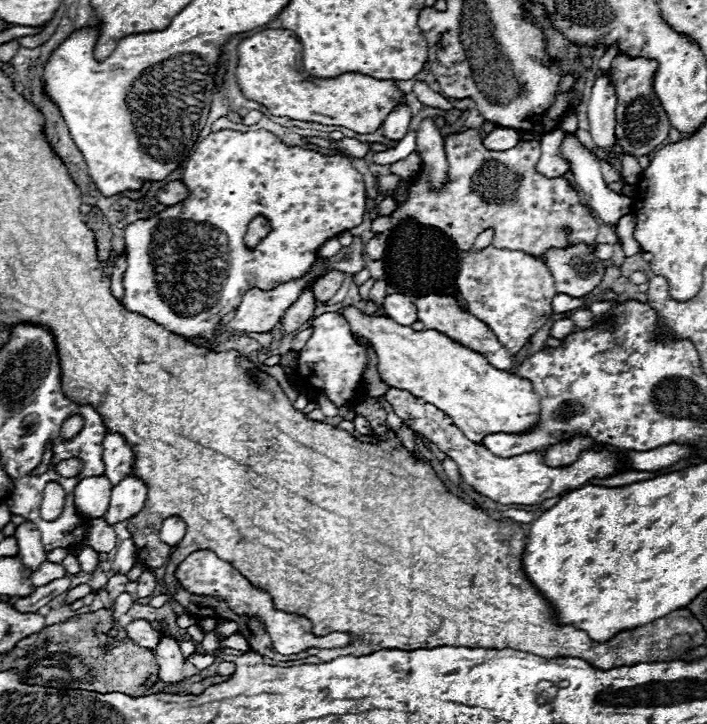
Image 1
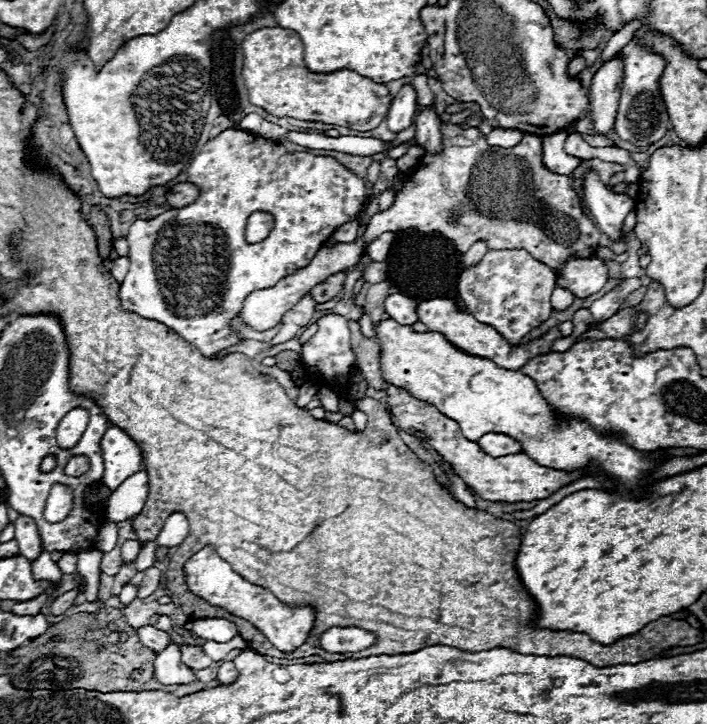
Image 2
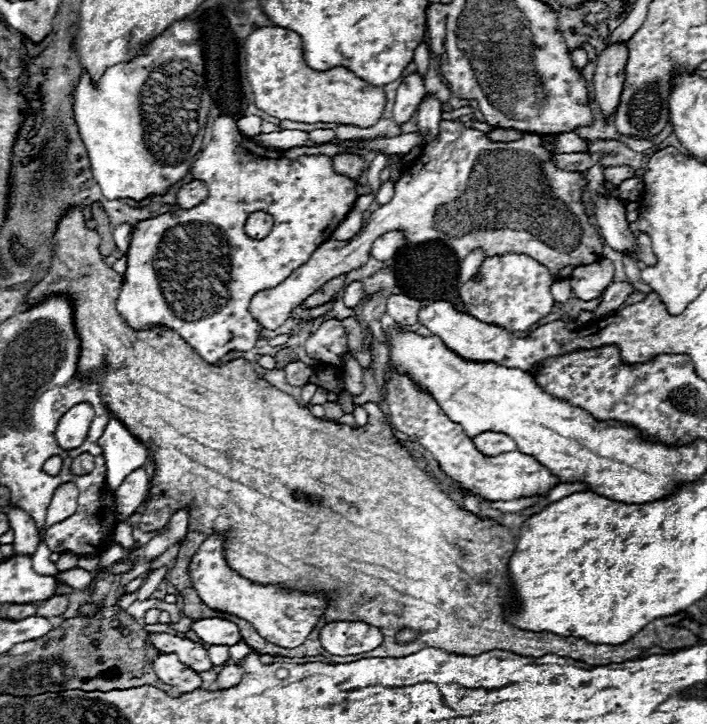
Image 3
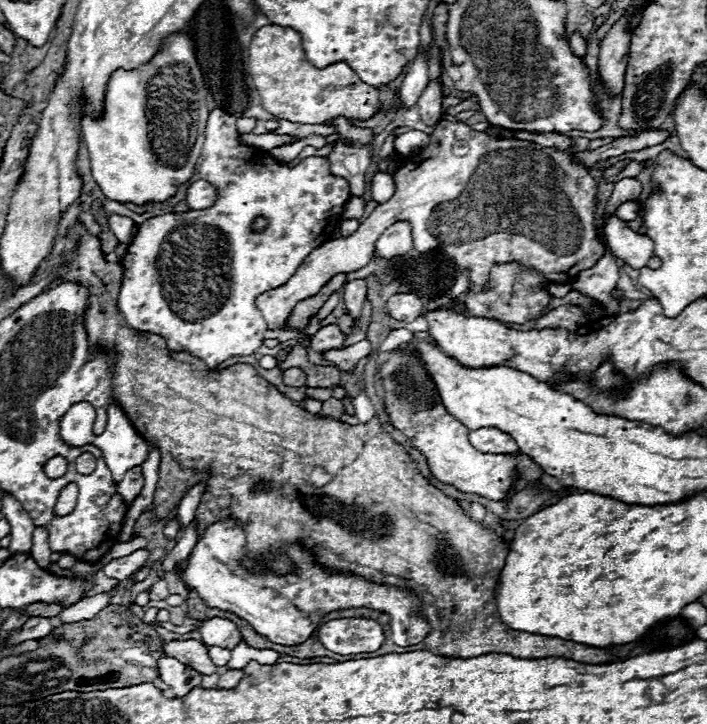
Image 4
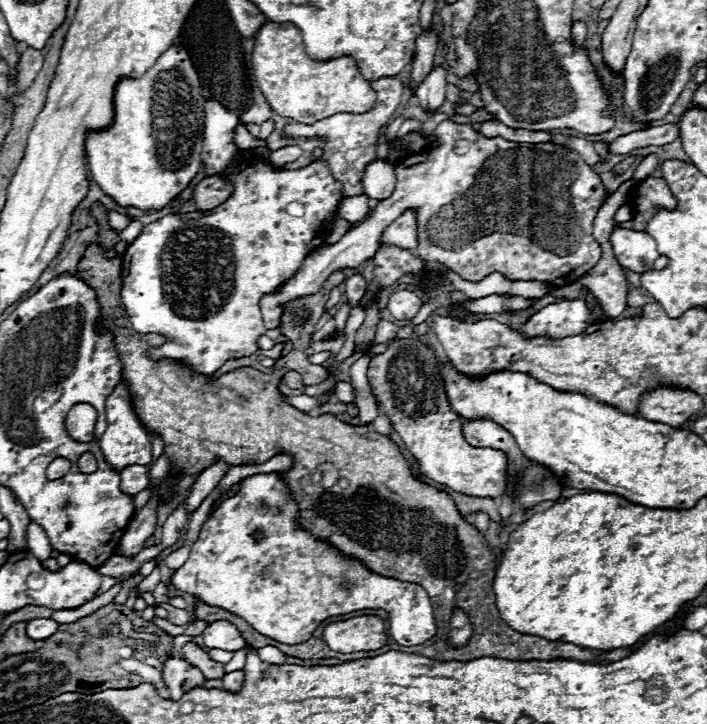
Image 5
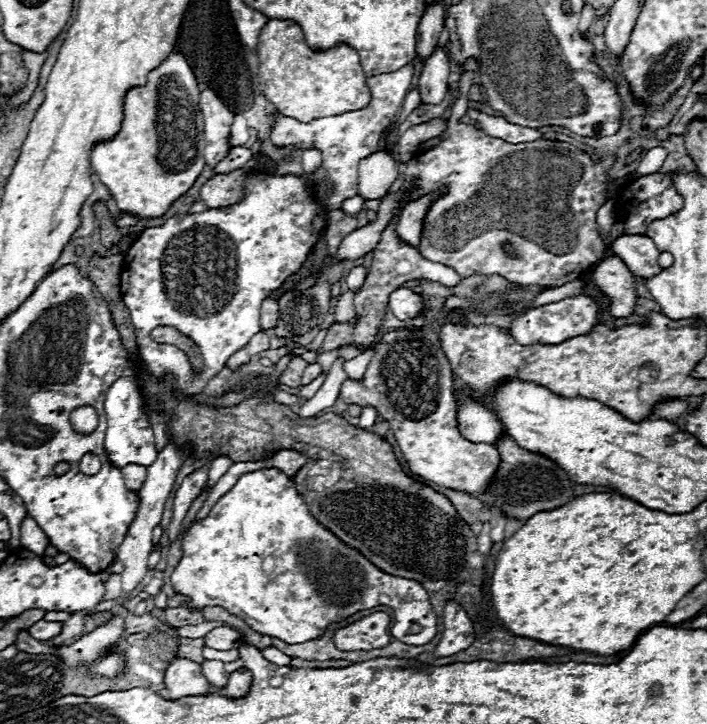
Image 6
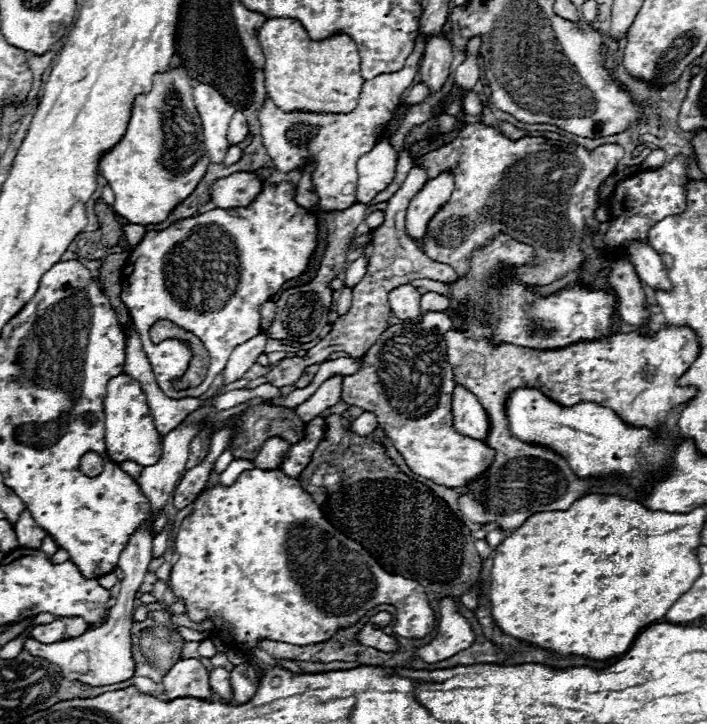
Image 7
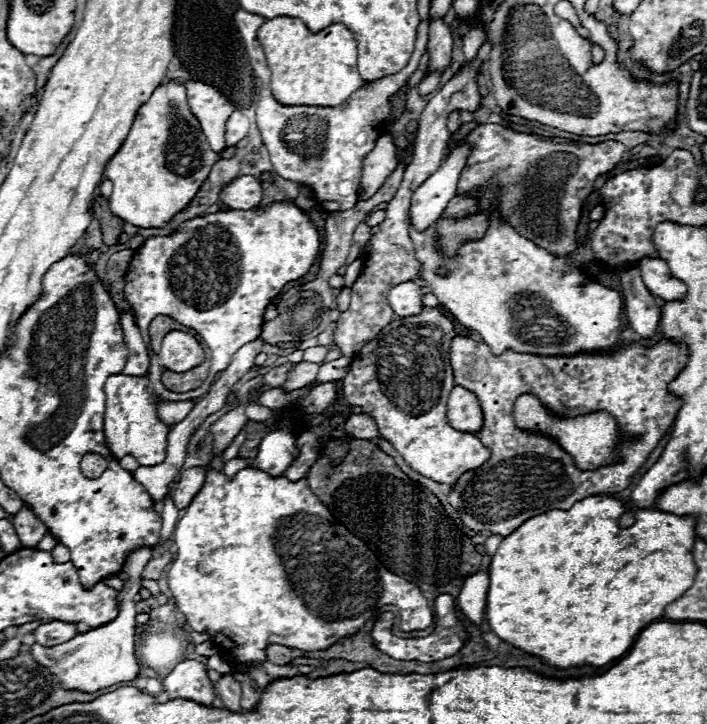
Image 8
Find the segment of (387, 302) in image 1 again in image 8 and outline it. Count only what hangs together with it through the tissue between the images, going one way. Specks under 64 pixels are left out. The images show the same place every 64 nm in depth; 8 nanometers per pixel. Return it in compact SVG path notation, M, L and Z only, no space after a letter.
M408 280L408 282L394 286L388 292L388 304L392 306L394 314L398 314L400 318L414 316L414 314L420 314L424 308L422 296L424 296L422 288L414 280Z

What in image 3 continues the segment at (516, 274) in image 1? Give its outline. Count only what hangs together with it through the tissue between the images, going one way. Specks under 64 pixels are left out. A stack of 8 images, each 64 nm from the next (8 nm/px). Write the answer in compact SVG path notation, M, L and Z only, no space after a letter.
M506 254L502 258L486 258L478 274L480 278L474 276L460 288L460 298L466 304L468 314L482 322L498 324L508 332L526 332L554 306L554 298L550 294L554 278L542 264L528 256Z

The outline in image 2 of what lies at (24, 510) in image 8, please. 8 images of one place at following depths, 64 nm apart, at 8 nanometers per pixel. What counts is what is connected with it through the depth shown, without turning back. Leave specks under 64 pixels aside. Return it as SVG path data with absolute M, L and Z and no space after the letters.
M42 550L40 556L32 562L32 572L34 572L34 578L40 578L40 580L58 580L58 578L62 578L60 568L50 558L50 552L46 552L46 550Z

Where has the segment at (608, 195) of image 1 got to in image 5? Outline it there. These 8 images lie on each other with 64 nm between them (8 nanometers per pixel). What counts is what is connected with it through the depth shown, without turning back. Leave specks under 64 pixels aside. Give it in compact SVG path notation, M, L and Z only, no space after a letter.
M614 228L610 242L612 242L612 250L614 250L618 262L626 270L632 270L638 274L652 270L654 260L660 256L656 250L654 238L648 236L646 232Z

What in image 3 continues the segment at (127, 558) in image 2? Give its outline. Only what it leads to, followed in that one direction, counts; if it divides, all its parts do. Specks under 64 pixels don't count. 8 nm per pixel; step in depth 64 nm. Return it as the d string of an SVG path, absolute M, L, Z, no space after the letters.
M128 520L116 524L114 540L116 540L118 544L122 544L124 548L130 548L130 546L134 544L134 538L132 538L132 524L128 524Z

